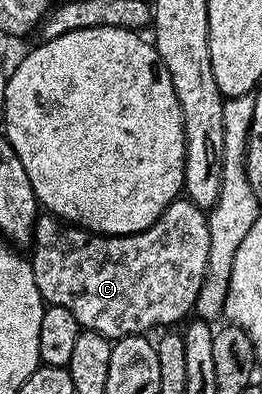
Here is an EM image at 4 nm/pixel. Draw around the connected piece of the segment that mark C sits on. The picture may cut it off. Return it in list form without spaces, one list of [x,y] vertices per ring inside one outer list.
[[[179,196],[147,230],[110,237],[92,236],[91,231],[81,226],[69,225],[61,218],[42,216],[34,226],[33,250],[34,255],[29,255],[28,261],[43,303],[68,308],[82,330],[95,330],[111,340],[130,334],[145,335],[153,326],[173,327],[170,326],[173,322],[181,323],[187,317],[185,314],[193,311],[208,271],[208,214],[189,198]]]

